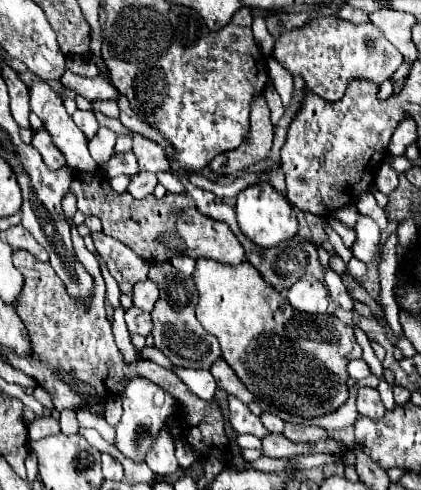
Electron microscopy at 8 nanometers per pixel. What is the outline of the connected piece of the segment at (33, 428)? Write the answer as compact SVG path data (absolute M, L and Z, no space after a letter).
M39 417L28 425L28 437L33 441L55 435L60 432L59 423L53 417Z

